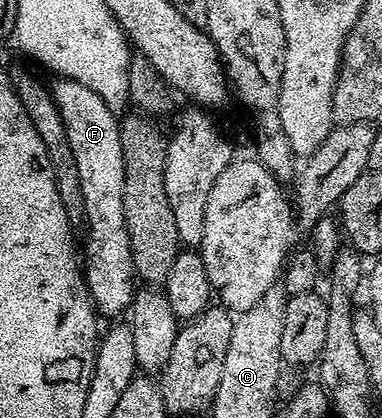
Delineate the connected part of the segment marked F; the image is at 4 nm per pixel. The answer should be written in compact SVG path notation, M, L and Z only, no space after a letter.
M66 79L56 80L56 85L50 86L51 97L55 100L57 111L61 115L61 123L65 123L65 135L69 135L69 147L73 147L73 159L77 159L77 175L81 179L81 195L83 196L83 215L85 218L85 230L87 229L87 254L82 254L81 269L84 281L87 282L87 296L91 298L92 306L100 318L113 317L115 319L118 313L126 314L131 307L131 298L137 292L137 281L135 275L135 264L131 258L131 248L129 247L129 231L125 227L125 203L123 202L123 180L125 179L125 167L123 166L123 156L121 155L121 135L119 134L120 118L116 110L108 107L105 99L97 95L97 91L89 91L89 87L84 87L82 83L68 81Z

